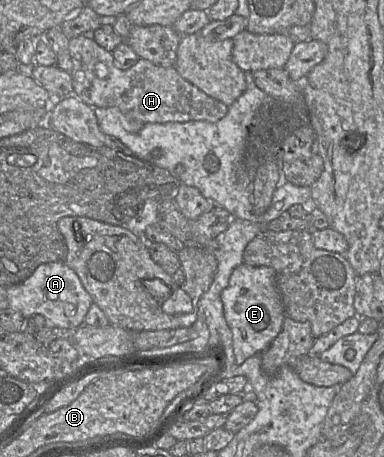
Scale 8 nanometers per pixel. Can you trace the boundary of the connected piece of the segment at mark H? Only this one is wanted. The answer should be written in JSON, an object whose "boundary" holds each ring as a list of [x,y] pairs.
{"boundary":[[[80,35],[69,40],[68,51],[72,58],[71,76],[73,80],[73,94],[89,106],[116,107],[128,121],[143,125],[149,123],[208,121],[217,122],[228,113],[229,106],[211,98],[199,88],[185,80],[177,72],[175,66],[162,67],[152,62],[139,58],[134,66],[128,70],[117,67],[112,52],[98,45],[93,38]]]}

